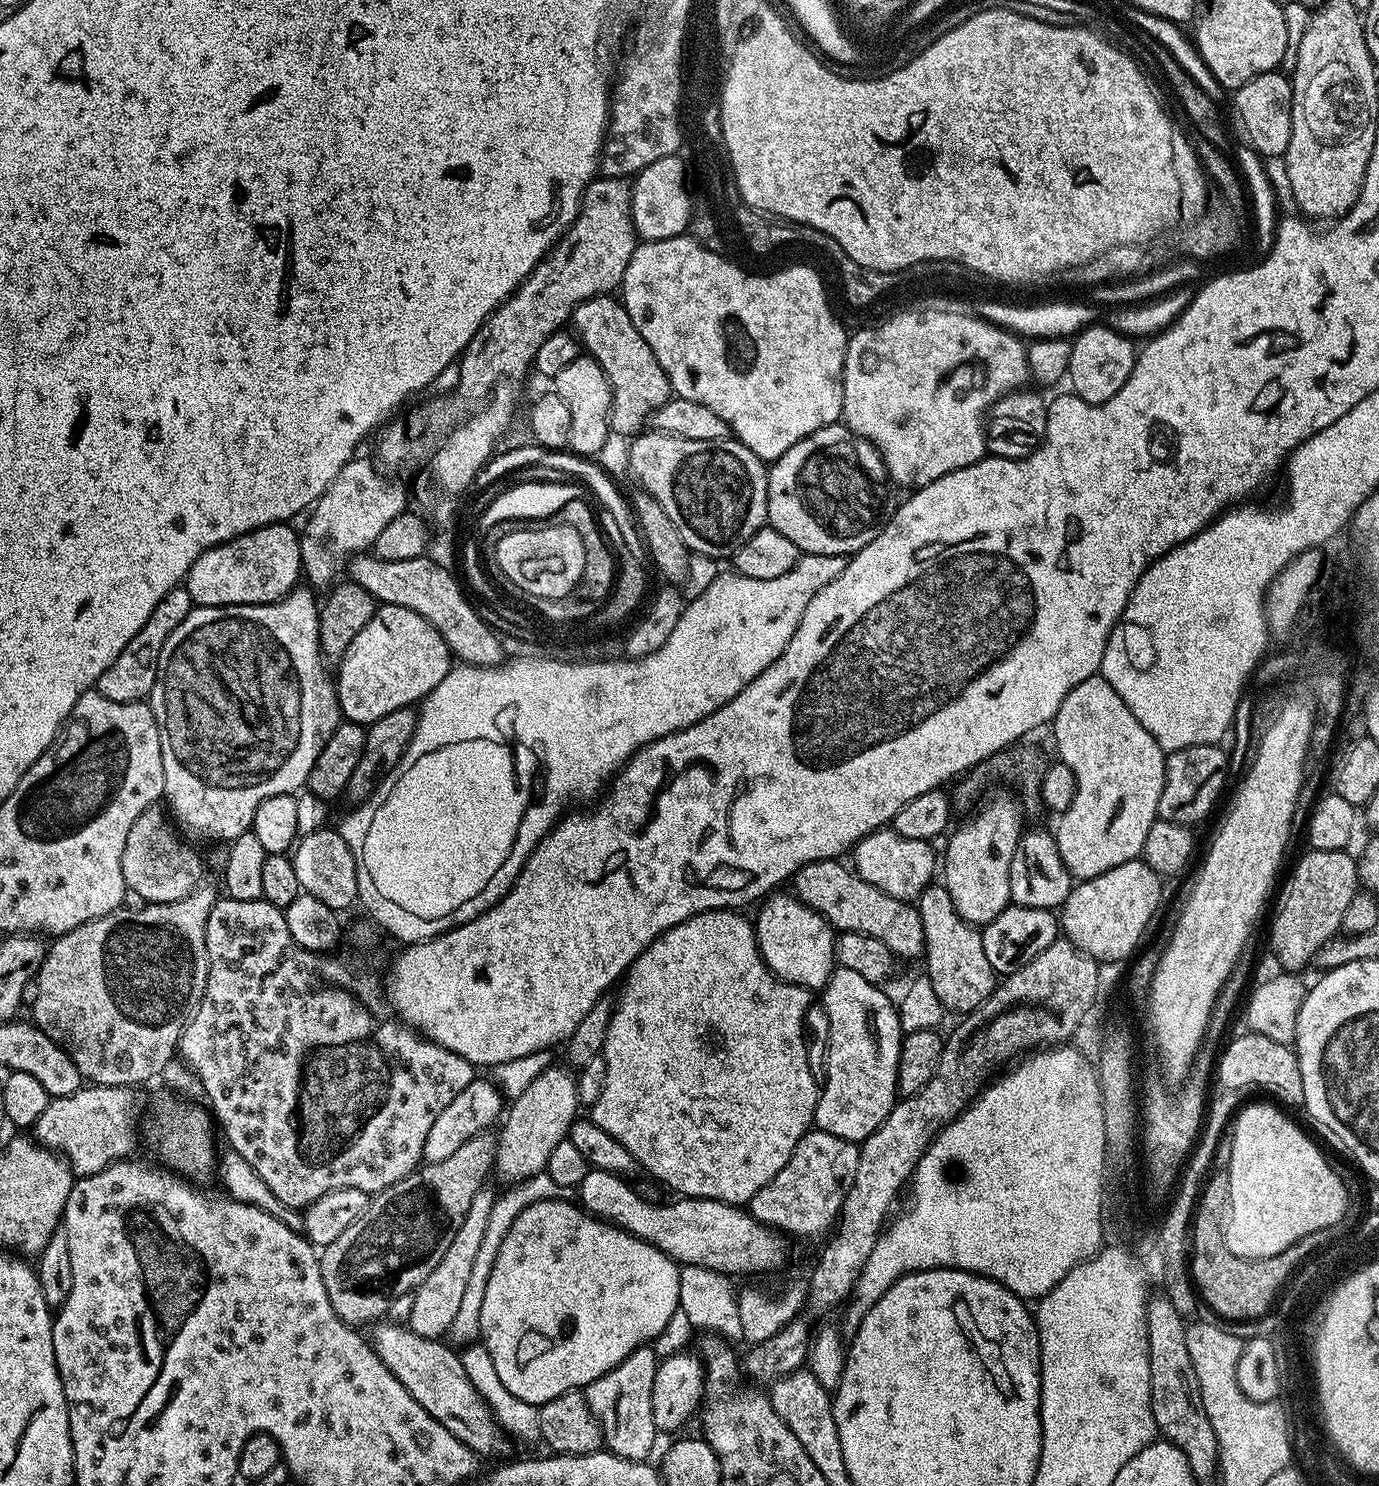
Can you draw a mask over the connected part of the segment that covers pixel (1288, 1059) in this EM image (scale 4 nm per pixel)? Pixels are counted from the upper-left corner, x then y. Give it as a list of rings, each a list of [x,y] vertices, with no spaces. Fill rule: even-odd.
[[[1251,1030],[1245,1036],[1236,1036],[1228,1045],[1223,1045],[1218,1057],[1218,1080],[1221,1089],[1265,1088],[1277,1096],[1277,1101],[1285,1100],[1288,1104],[1303,1105],[1302,1070],[1298,1070],[1298,1058],[1289,1045],[1274,1042],[1274,1038],[1266,1038]]]

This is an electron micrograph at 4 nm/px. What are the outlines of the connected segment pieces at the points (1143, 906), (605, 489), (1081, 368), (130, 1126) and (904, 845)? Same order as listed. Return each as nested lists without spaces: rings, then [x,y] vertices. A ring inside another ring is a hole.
[[[1143,859],[1122,862],[1122,866],[1114,866],[1114,870],[1106,870],[1106,874],[1081,880],[1073,887],[1059,909],[1059,927],[1069,942],[1093,960],[1127,961],[1141,947],[1140,939],[1146,936],[1151,916],[1161,911],[1161,885],[1160,875]]]
[[[528,442],[525,448],[512,448],[509,452],[501,451],[493,455],[492,459],[484,465],[484,468],[475,478],[475,483],[480,486],[495,482],[495,480],[504,480],[507,472],[519,473],[521,470],[530,467],[553,467],[554,470],[562,470],[569,477],[575,478],[591,495],[597,495],[599,499],[605,502],[605,505],[615,513],[615,519],[620,522],[620,528],[625,531],[625,547],[632,552],[639,553],[642,548],[639,529],[636,526],[634,513],[630,507],[626,496],[616,489],[616,484],[596,465],[591,459],[573,454],[568,450],[553,450],[551,448],[541,448],[535,442]],[[501,455],[501,456],[500,456]],[[577,476],[577,477],[576,477]]]
[[[1096,322],[1085,328],[1072,340],[1072,353],[1068,363],[1067,383],[1072,383],[1071,391],[1077,396],[1081,396],[1086,402],[1091,404],[1104,404],[1122,386],[1126,386],[1126,378],[1136,365],[1138,348],[1129,337],[1120,332],[1116,332],[1111,326],[1103,326]]]
[[[82,1086],[69,1096],[53,1096],[48,1101],[46,1110],[34,1122],[30,1132],[36,1143],[44,1148],[51,1148],[53,1152],[65,1157],[77,1177],[98,1174],[103,1168],[109,1168],[117,1160],[133,1155],[132,1143],[136,1140],[136,1123],[139,1122],[140,1100],[136,1097],[137,1089],[106,1088],[103,1086]]]
[[[877,830],[868,833],[851,849],[850,857],[856,865],[854,871],[866,882],[878,886],[890,898],[898,898],[915,902],[919,900],[922,890],[926,890],[933,883],[938,872],[938,852],[932,849],[933,845],[927,840],[910,838],[898,835],[891,830]]]

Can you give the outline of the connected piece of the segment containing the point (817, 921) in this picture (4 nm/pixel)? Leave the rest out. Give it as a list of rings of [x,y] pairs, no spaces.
[[[769,895],[759,905],[760,913],[754,916],[760,957],[779,980],[809,990],[823,989],[836,964],[837,933],[821,912],[816,912],[809,905],[797,900],[795,895],[776,895]]]

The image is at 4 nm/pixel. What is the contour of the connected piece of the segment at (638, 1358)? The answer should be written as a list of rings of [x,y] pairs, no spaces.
[[[645,1346],[634,1350],[618,1367],[602,1374],[602,1378],[590,1382],[583,1389],[594,1418],[600,1423],[604,1435],[603,1447],[627,1460],[647,1461],[658,1439],[654,1426],[654,1405],[650,1402],[658,1363],[654,1349]]]

